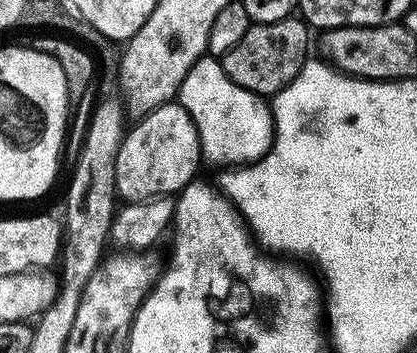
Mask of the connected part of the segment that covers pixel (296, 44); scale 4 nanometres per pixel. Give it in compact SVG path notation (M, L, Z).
M290 17L274 23L250 22L239 45L220 56L221 64L235 85L243 85L243 89L262 97L272 97L299 74L310 58L309 34L309 24L300 17Z

